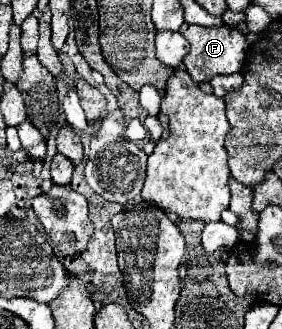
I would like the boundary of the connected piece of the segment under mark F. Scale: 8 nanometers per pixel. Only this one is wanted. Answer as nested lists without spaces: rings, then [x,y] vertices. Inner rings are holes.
[[[189,25],[189,29],[183,33],[183,37],[189,41],[191,49],[183,59],[183,65],[191,79],[195,83],[209,81],[213,75],[231,75],[239,73],[243,69],[245,51],[247,51],[247,39],[237,27],[221,25],[221,27],[201,27],[201,25]]]

